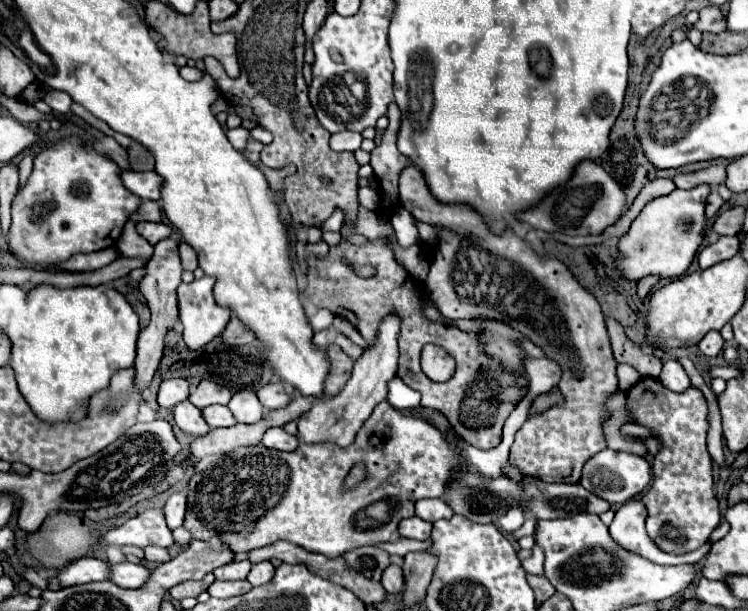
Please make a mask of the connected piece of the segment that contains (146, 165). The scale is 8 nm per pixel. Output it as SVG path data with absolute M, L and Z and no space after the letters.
M107 123L101 125L101 133L111 135L121 147L127 149L127 153L129 153L129 165L131 165L133 171L151 171L153 169L153 157L149 155L149 151L145 151L145 147L137 145L133 139L125 137L125 135L117 135L115 131L109 129Z

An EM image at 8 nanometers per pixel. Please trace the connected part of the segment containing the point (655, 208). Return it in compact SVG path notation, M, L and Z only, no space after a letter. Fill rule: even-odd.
M697 185L693 189L675 189L669 195L655 197L649 201L637 219L631 223L631 229L619 241L619 261L617 267L625 273L627 279L639 281L647 275L659 275L661 279L677 279L691 265L697 249L703 243L705 235L705 201L711 193L709 185Z

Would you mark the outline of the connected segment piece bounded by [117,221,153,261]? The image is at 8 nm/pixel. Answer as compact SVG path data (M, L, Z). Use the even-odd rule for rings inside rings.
M133 221L125 223L123 233L121 233L119 241L117 241L117 247L129 259L145 259L145 261L149 261L151 255L153 255L153 245L147 243L145 239L141 239L141 235L137 235Z

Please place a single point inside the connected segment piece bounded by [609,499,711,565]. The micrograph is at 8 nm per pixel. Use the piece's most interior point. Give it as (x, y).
(628, 528)

